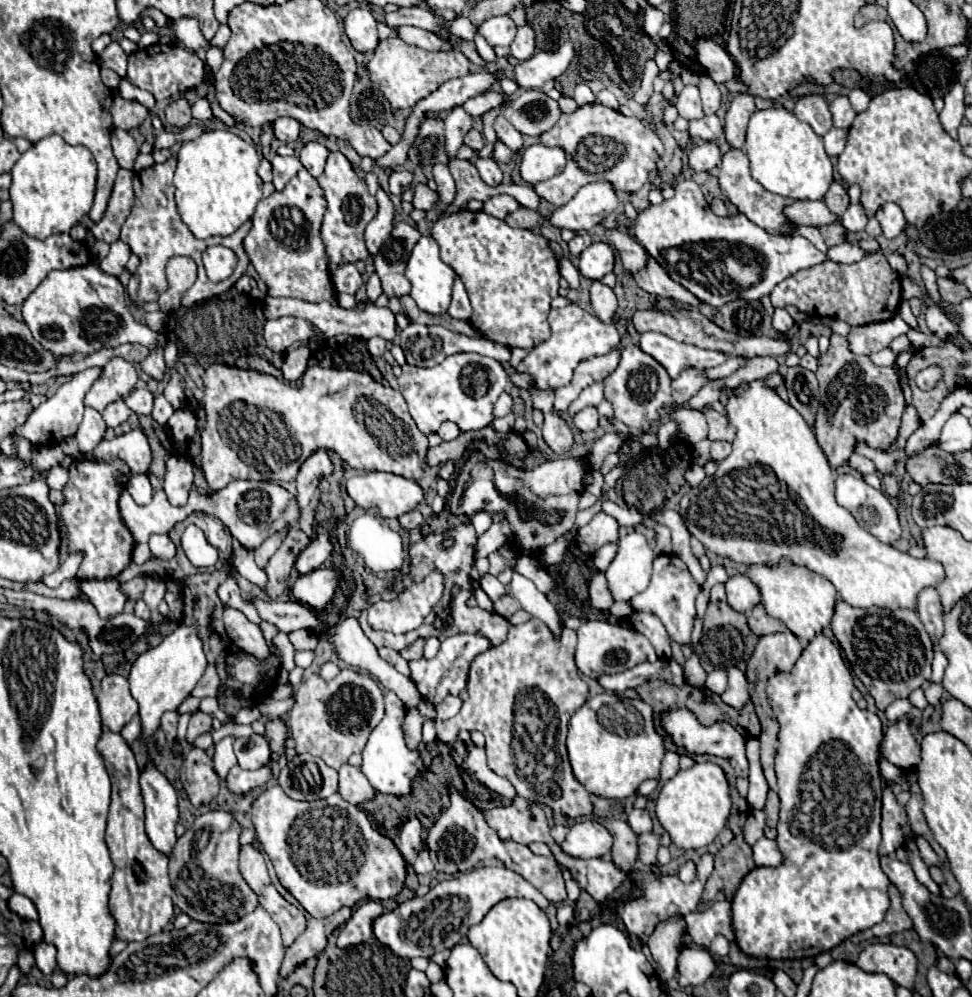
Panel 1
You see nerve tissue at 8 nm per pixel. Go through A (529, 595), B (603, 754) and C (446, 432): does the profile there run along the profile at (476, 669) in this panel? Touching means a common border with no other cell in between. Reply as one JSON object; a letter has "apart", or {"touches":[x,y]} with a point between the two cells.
{"A":{"touches":[550,628]},"B":{"touches":[567,749]},"C":"apart"}

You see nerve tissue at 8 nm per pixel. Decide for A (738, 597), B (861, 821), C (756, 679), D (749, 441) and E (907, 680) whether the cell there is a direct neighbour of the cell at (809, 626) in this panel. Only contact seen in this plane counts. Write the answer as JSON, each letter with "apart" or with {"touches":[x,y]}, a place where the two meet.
{"A":{"touches":[754,583]},"B":{"touches":[813,639]},"C":{"touches":[796,637]},"D":{"touches":[801,566]},"E":{"touches":[834,611]}}

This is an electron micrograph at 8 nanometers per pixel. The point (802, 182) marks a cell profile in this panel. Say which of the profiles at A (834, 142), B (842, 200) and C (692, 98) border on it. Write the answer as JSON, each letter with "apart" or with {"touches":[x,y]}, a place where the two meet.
{"A":{"touches":[824,149]},"B":{"touches":[828,190]},"C":"apart"}

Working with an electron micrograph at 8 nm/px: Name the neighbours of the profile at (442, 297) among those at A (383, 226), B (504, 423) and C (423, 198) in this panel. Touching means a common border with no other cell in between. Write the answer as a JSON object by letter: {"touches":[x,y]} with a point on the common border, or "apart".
{"A":"apart","B":"apart","C":"apart"}

